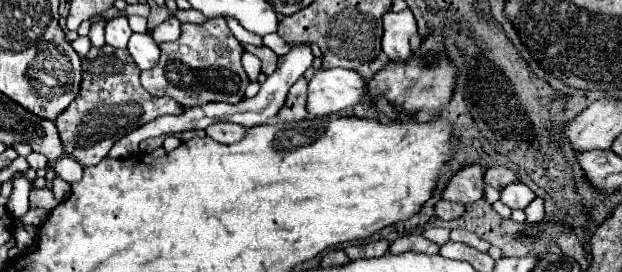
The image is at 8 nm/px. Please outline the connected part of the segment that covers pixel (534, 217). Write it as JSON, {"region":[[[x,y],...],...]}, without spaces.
{"region":[[[536,198],[532,202],[532,206],[528,206],[524,212],[526,212],[526,222],[530,222],[530,224],[542,222],[544,220],[544,202],[542,202],[542,198]]]}

